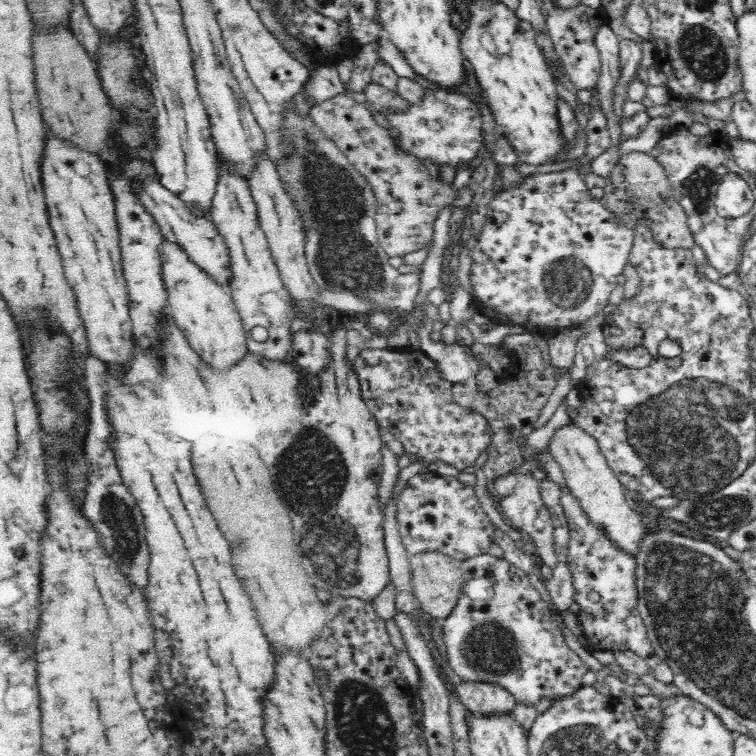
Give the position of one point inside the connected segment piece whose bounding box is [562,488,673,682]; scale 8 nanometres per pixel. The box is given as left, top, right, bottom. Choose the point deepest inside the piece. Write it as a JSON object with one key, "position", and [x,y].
{"position":[605,581]}

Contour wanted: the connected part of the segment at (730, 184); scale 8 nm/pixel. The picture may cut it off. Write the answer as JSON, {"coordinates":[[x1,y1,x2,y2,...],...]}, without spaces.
{"coordinates":[[724,172,717,189,715,205,720,216,734,218,746,214,754,206,750,184,740,172]]}

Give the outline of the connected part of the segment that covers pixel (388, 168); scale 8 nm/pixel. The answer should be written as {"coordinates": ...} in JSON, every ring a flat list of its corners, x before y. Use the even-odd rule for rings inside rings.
{"coordinates":[[344,93,328,98,320,104,312,105,312,119,332,139,342,147,356,168,366,176,379,195,379,213,375,216,378,242,393,257,402,257,409,252,424,248,432,239,434,221,444,207,469,205,473,192,468,188,461,193,453,191,453,186,436,182,425,165,417,164,392,146,388,132,378,126,367,104,357,102,352,95]]}

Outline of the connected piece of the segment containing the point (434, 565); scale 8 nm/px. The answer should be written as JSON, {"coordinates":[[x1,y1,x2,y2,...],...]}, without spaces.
{"coordinates":[[428,552,412,555,412,574,414,593,420,599,422,608,434,619,443,620,458,604,465,588,467,575,462,570,461,562,440,552]]}

